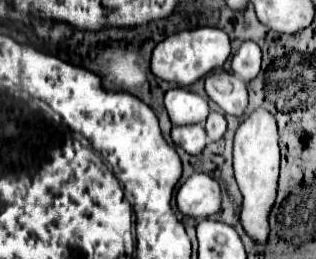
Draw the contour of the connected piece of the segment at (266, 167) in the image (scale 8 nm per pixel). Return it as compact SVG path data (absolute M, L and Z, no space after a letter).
M256 107L234 135L234 173L238 187L244 195L244 207L240 221L248 235L254 241L264 243L268 239L268 213L274 205L276 197L276 181L278 181L278 167L280 167L280 147L278 147L278 125L272 111L264 107Z

